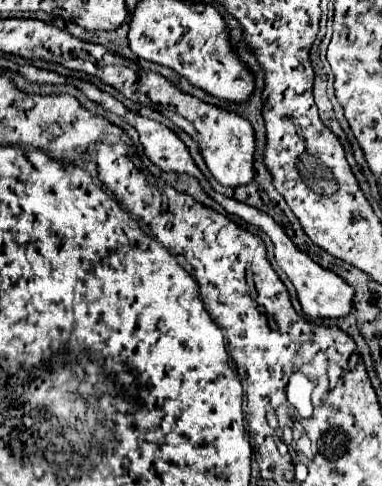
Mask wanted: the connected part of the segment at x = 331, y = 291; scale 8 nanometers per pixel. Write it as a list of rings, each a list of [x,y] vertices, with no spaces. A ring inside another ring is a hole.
[[[237,202],[237,208],[235,208],[235,214],[239,218],[243,218],[245,222],[261,228],[275,244],[275,258],[277,258],[277,264],[281,266],[281,270],[287,274],[287,278],[293,282],[295,290],[297,290],[297,298],[299,298],[299,304],[303,308],[303,312],[309,316],[309,318],[343,318],[351,312],[353,308],[353,288],[337,274],[333,274],[331,270],[325,270],[321,268],[317,262],[313,262],[307,254],[303,254],[291,240],[289,236],[281,230],[281,226],[269,218],[269,214],[261,214],[261,210],[257,208],[251,208],[251,206],[245,206],[245,204],[239,204]]]

